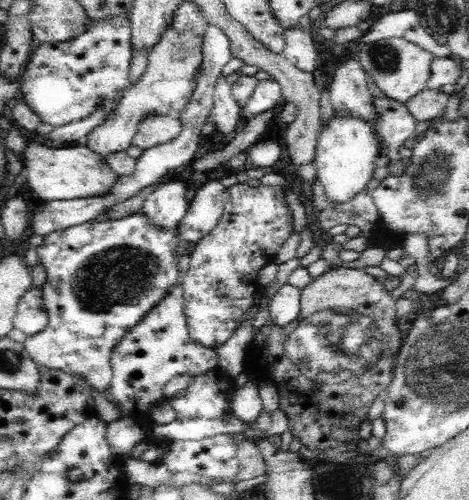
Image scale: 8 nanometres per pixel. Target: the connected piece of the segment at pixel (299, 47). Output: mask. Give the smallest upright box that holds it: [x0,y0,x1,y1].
[281,27,318,73]

